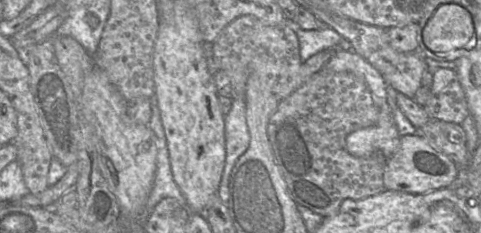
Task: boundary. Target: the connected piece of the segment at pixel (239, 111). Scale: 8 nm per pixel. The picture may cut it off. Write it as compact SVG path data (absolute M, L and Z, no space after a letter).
M232 99L231 109L224 118L224 139L226 158L220 186L217 191L217 197L222 202L225 202L228 197L230 173L237 159L248 149L250 144L244 99Z

